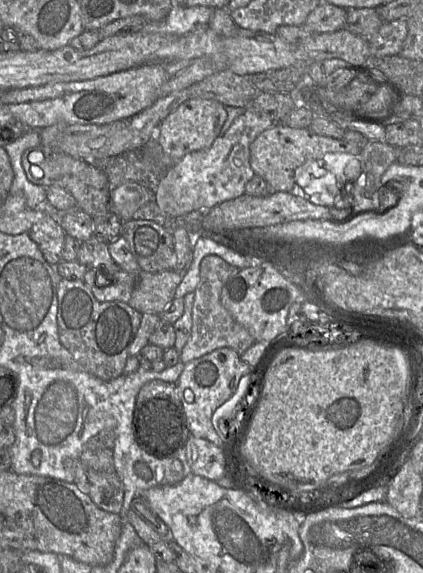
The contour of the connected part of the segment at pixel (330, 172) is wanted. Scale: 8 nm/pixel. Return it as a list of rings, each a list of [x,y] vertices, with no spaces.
[[[326,153],[321,158],[322,175],[310,177],[311,183],[305,188],[296,182],[290,192],[331,209],[340,200],[342,186],[344,192],[347,191],[345,169],[353,160],[358,160],[358,157],[346,153]]]

